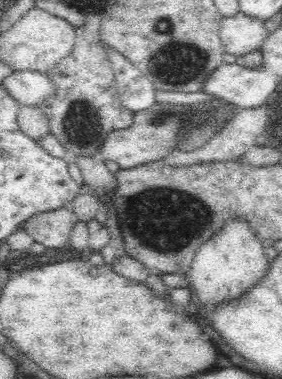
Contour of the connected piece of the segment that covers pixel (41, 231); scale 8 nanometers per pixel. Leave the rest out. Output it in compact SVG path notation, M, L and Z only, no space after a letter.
M62 207L34 215L26 225L26 233L30 233L30 237L36 243L42 243L46 249L48 247L58 249L64 247L64 243L72 237L76 223L78 217L74 215L74 211L70 207Z

